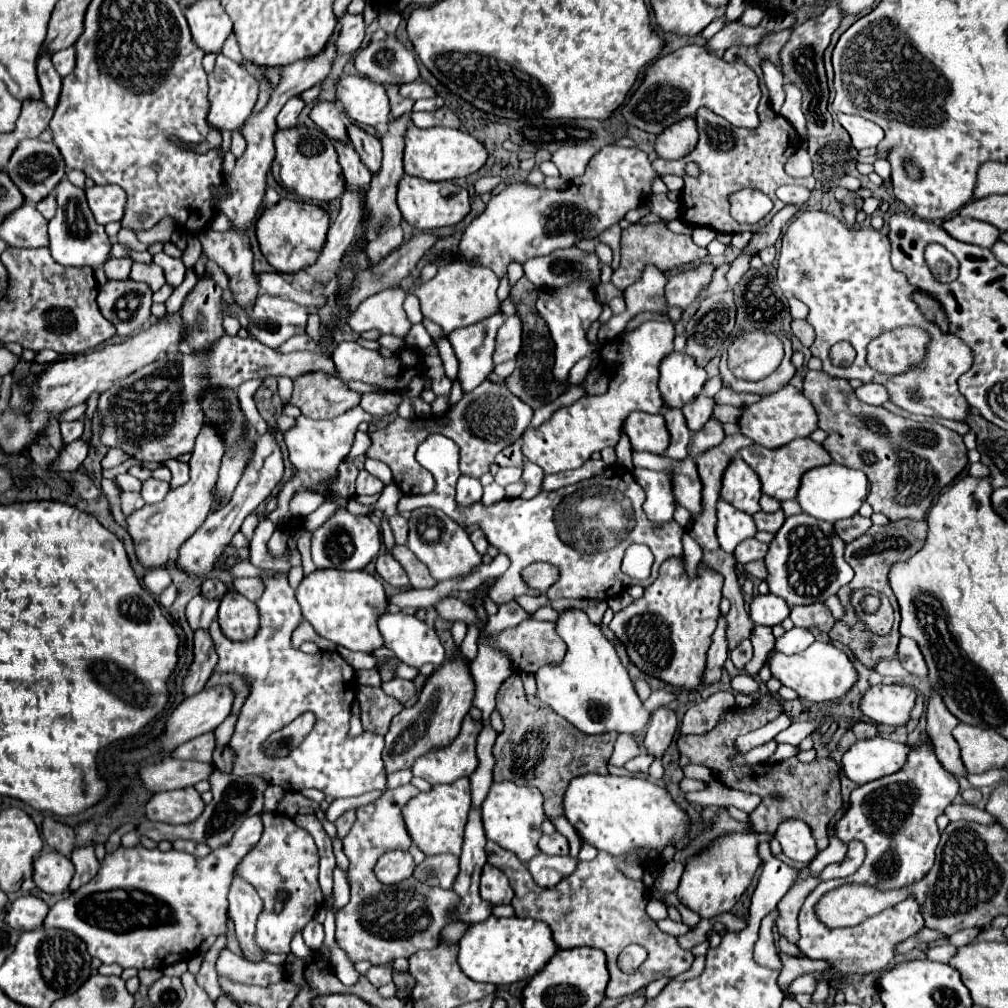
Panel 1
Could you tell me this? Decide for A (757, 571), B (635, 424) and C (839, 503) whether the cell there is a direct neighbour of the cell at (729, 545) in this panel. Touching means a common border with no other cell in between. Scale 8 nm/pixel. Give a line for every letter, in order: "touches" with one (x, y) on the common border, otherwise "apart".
A: apart
B: apart
C: apart

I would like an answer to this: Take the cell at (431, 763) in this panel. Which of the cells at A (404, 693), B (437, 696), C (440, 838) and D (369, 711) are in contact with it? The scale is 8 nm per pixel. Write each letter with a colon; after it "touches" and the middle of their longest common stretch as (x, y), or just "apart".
A: apart
B: touches (443, 746)
C: touches (451, 782)
D: apart

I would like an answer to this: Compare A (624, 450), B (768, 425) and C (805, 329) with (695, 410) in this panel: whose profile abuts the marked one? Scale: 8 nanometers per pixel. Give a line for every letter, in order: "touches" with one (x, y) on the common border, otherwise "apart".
A: apart
B: apart
C: apart

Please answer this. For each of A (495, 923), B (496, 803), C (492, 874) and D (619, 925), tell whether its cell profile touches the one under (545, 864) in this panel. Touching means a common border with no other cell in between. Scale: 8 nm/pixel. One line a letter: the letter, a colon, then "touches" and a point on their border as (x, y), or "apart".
A: apart
B: touches (533, 856)
C: apart
D: touches (549, 886)

